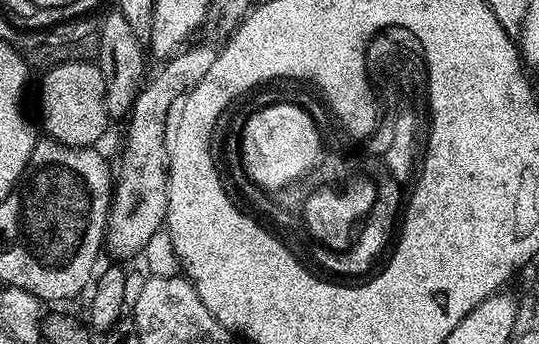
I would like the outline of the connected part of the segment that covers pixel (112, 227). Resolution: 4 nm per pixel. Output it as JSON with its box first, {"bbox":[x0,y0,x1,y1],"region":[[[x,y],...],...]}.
{"bbox":[105,46,216,258],"region":[[[191,46],[180,49],[162,63],[163,66],[155,75],[148,77],[139,91],[137,100],[133,104],[129,117],[126,119],[127,140],[123,144],[123,156],[117,162],[117,177],[113,182],[113,197],[111,209],[107,216],[107,232],[105,235],[106,253],[116,254],[119,258],[131,258],[143,252],[149,244],[150,237],[158,230],[164,229],[167,221],[167,176],[169,173],[169,122],[167,117],[171,114],[171,105],[191,93],[196,86],[213,68],[216,47]]]}

